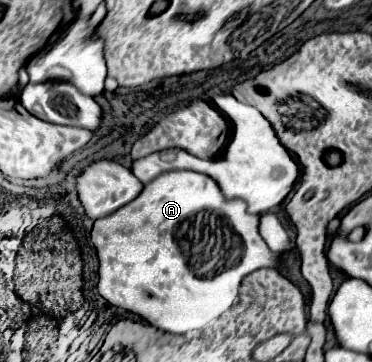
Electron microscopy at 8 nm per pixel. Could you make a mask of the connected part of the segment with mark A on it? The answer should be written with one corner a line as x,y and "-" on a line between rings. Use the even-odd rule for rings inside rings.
166,171
166,173
160,173
156,179
152,179
150,183
144,185
144,189
140,191
140,195
134,201
116,209
108,217
100,217
100,219
94,221
92,243
96,247
98,261
100,261
100,267
98,267
98,291
100,291
100,295
108,303
136,313
136,315
144,317
150,325
154,325
162,331
168,331
168,333
188,333
188,331
194,331
194,329
204,329
210,321
218,319
234,303
234,299
238,297
240,283
248,273
252,273
256,269
262,269
262,267
280,269
278,267
278,255
268,249
268,245
264,243
264,239
258,233
258,215
250,215
246,211
244,201
226,199
214,179
210,179
208,175
196,173
196,171

